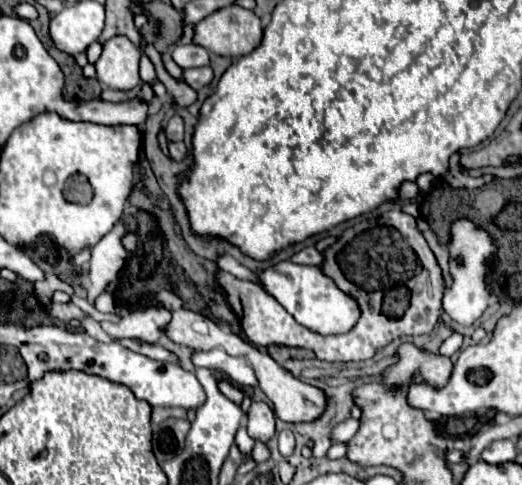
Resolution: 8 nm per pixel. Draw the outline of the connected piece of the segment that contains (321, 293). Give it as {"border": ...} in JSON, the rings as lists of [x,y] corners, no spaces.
{"border":[[[279,262],[277,266],[267,268],[265,272],[259,274],[263,288],[267,294],[271,294],[279,304],[305,328],[311,332],[329,336],[329,334],[343,334],[349,332],[359,316],[359,304],[353,300],[349,294],[337,288],[337,284],[321,272],[319,266],[301,266],[295,262]]]}

